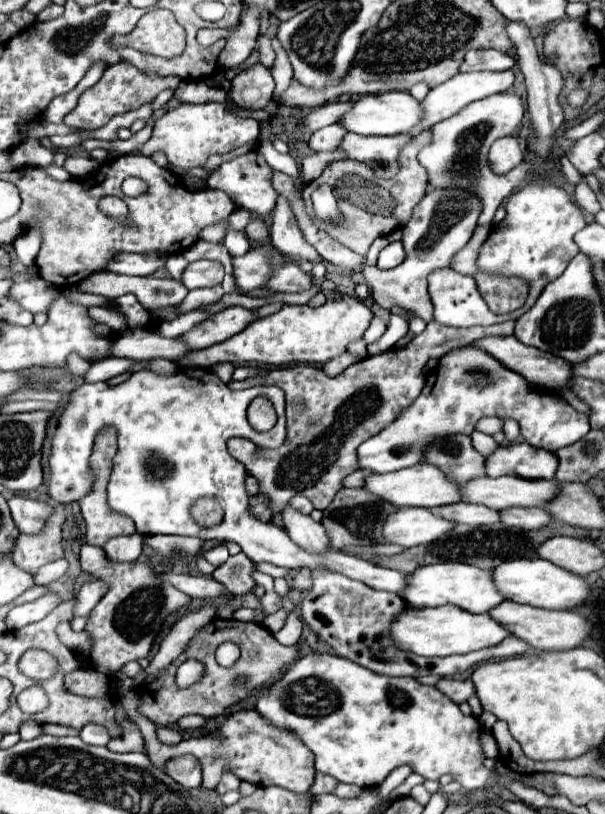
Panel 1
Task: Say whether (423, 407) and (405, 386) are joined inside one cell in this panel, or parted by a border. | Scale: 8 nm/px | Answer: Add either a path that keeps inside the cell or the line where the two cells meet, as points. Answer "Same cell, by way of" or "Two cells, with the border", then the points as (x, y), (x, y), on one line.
Two cells, with the border (357, 452), (360, 444), (363, 444), (368, 438), (379, 434), (401, 414), (401, 411), (409, 408), (418, 399), (427, 380), (426, 374)

